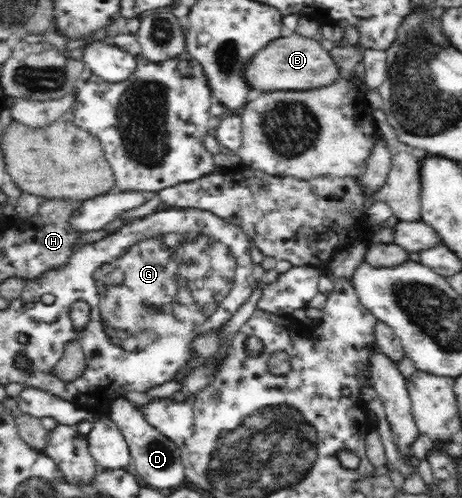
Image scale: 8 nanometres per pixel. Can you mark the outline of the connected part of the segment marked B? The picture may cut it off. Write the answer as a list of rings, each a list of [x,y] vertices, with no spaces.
[[[295,31],[288,37],[272,39],[266,47],[254,53],[241,67],[241,81],[252,91],[294,91],[328,85],[337,77],[337,67],[329,52],[320,46],[320,42],[298,35]]]

